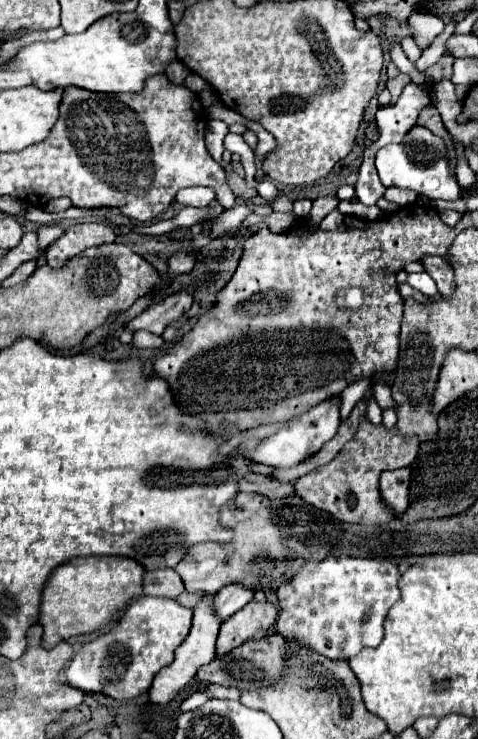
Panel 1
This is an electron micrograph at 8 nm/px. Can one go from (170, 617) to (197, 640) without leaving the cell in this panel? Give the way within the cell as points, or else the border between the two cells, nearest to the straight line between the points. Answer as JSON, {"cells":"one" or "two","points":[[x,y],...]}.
{"cells":"two","points":[[148,691],[152,686],[154,677],[164,667],[172,663],[176,649],[188,636],[193,623],[193,610]]}

